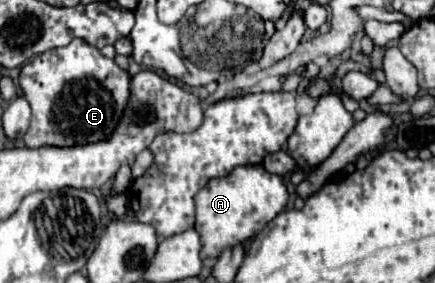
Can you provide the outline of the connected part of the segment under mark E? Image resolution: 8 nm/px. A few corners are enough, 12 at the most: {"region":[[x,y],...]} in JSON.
{"region":[[85,40],[21,68],[29,148],[111,136],[129,74]]}

